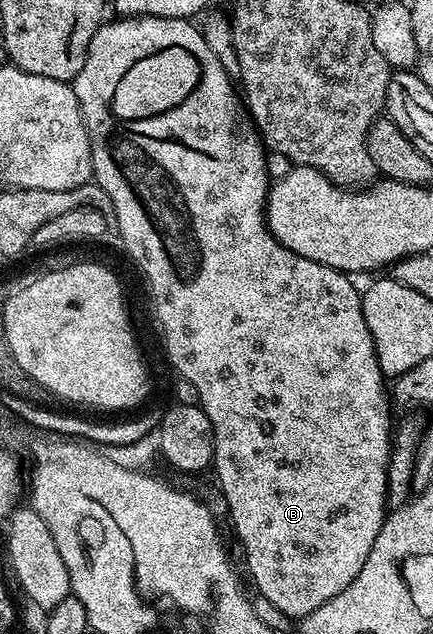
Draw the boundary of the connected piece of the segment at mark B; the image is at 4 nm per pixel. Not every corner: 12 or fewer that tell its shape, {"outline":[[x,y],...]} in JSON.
{"outline":[[191,19],[71,81],[198,386],[248,576],[310,615],[384,525],[362,292],[264,218]]}

